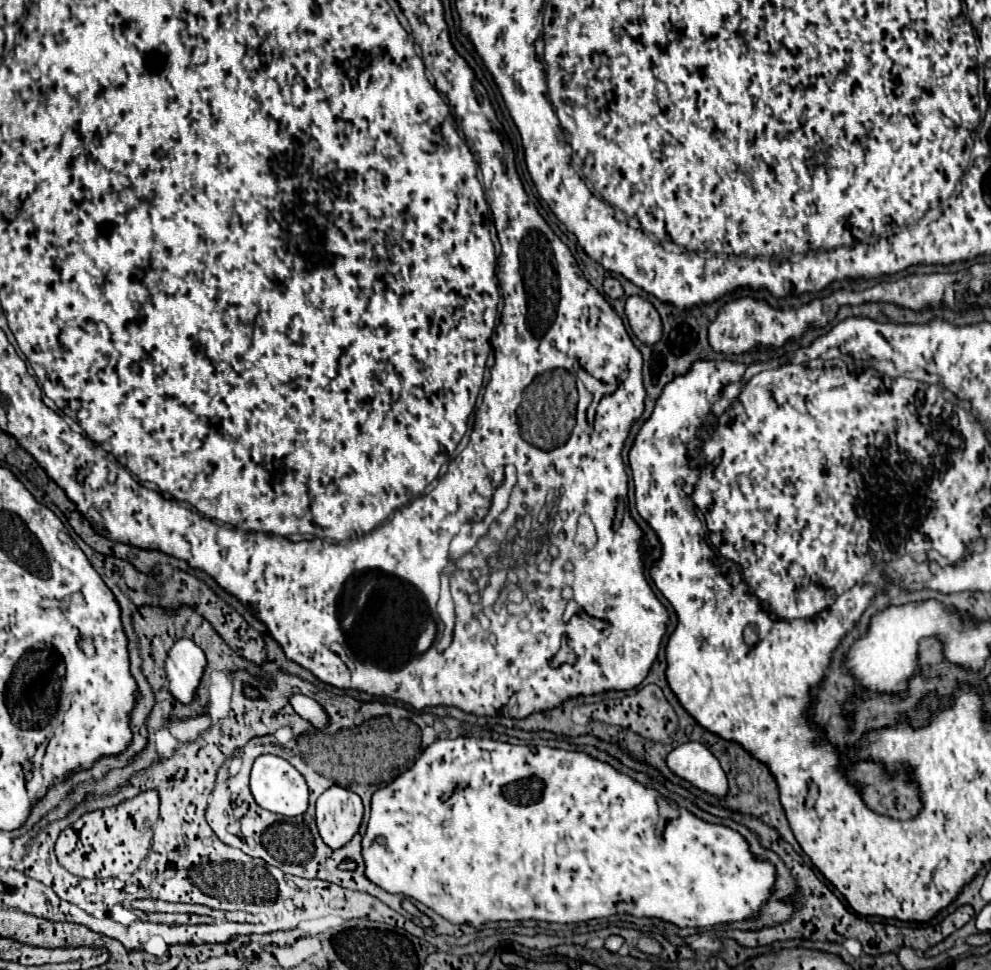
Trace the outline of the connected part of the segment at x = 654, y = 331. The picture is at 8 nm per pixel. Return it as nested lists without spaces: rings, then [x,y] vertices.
[[[629,296],[625,304],[625,314],[629,320],[629,326],[633,334],[647,346],[653,346],[661,338],[661,318],[657,310],[653,308],[651,302],[639,298],[639,296]]]

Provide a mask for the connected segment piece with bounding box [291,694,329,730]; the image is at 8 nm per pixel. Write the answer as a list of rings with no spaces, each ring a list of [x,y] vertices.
[[[295,694],[295,696],[291,698],[291,706],[295,708],[295,712],[297,712],[301,718],[309,720],[316,729],[321,730],[329,724],[329,716],[327,716],[325,708],[323,708],[319,702],[315,702],[313,698],[309,698],[309,696]]]

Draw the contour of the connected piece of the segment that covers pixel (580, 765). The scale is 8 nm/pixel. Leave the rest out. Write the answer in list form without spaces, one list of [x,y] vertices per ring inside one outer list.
[[[455,738],[455,740],[435,740],[427,746],[421,758],[411,770],[397,776],[385,788],[373,794],[371,818],[367,832],[363,836],[363,858],[367,864],[367,878],[389,890],[393,894],[403,894],[429,906],[451,924],[471,924],[481,926],[485,922],[497,920],[545,920],[545,922],[585,922],[593,918],[603,918],[611,914],[633,914],[661,918],[673,922],[681,928],[705,928],[725,922],[745,920],[759,912],[771,894],[775,882],[775,868],[769,862],[759,862],[745,842],[745,838],[725,826],[705,824],[687,810],[679,810],[675,820],[659,826],[659,804],[653,798],[653,790],[637,784],[625,774],[619,774],[609,764],[599,762],[583,752],[569,752],[545,746],[513,746],[505,742],[495,742],[489,738]]]

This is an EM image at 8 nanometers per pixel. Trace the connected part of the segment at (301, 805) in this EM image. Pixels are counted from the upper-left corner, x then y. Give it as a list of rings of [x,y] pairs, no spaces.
[[[271,754],[259,756],[251,769],[249,787],[255,796],[255,802],[269,812],[277,812],[283,816],[299,816],[307,810],[307,800],[309,800],[307,784],[301,778],[301,774],[283,758]]]

